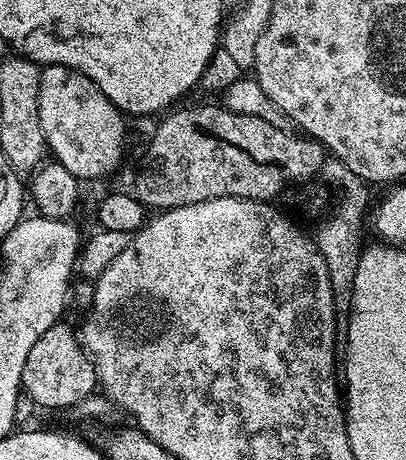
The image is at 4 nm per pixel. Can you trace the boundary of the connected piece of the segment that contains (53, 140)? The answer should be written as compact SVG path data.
M57 64L47 65L41 71L38 118L55 163L66 166L77 180L87 182L108 176L119 166L124 156L126 117L81 72Z

